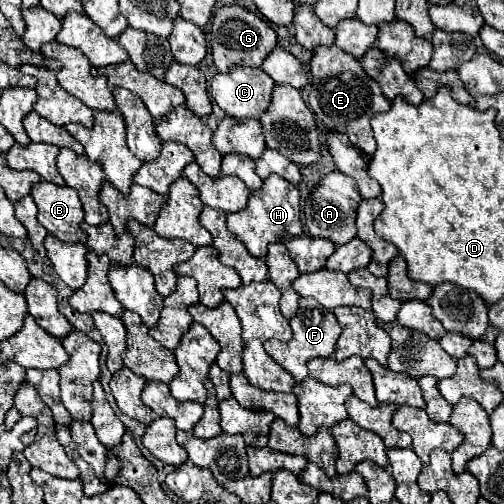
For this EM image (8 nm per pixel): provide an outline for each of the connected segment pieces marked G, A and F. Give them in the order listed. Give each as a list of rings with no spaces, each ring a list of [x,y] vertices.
[[[228,5],[222,7],[214,19],[212,19],[212,57],[218,71],[228,73],[234,65],[248,65],[248,67],[260,67],[262,61],[268,57],[268,53],[278,45],[276,31],[268,21],[262,17],[246,11],[240,5]]]
[[[334,171],[328,173],[316,187],[316,191],[308,197],[308,201],[304,203],[304,225],[306,231],[312,237],[324,237],[334,241],[336,245],[346,245],[348,241],[352,241],[356,237],[356,209],[360,205],[362,197],[356,189],[356,181],[352,181],[352,177]]]
[[[300,299],[300,309],[298,309],[296,317],[290,319],[290,327],[294,331],[294,337],[288,343],[264,341],[264,349],[282,369],[286,369],[296,379],[296,383],[300,383],[300,381],[304,381],[304,377],[308,377],[308,367],[306,367],[308,359],[334,355],[336,341],[338,341],[342,329],[336,321],[336,315],[312,299]]]

